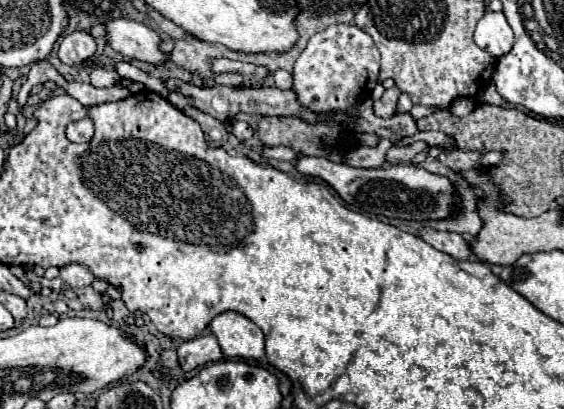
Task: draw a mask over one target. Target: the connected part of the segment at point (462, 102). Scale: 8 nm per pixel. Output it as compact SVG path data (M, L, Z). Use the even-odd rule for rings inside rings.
M460 98L460 100L456 100L456 104L452 104L450 112L452 112L454 116L466 116L466 114L470 114L474 108L476 108L474 98Z

